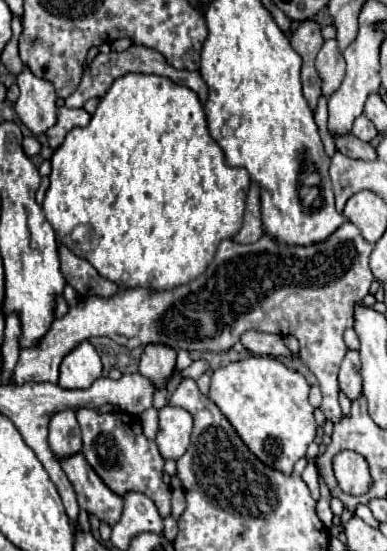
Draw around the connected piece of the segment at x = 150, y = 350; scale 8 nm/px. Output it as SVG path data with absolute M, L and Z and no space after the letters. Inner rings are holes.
M146 345L144 347L138 371L146 379L150 379L156 387L156 391L154 391L156 409L162 409L164 405L168 405L166 383L172 377L174 363L176 363L176 351L172 347L164 347L164 345Z

